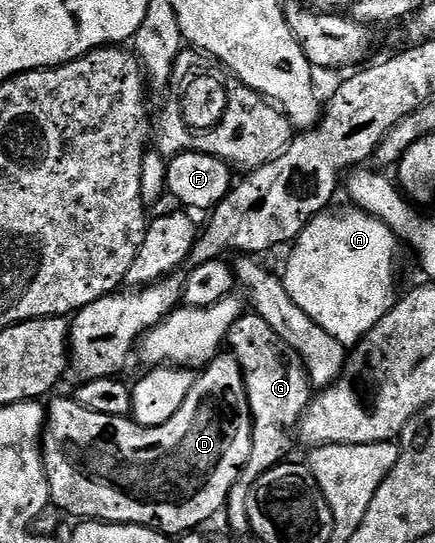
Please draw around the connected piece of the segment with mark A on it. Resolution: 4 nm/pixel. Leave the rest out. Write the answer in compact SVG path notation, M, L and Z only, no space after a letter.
M344 205L338 211L326 209L305 226L303 233L292 244L293 252L285 263L283 278L287 293L291 293L291 301L315 321L331 337L346 345L360 344L361 340L387 312L398 298L397 291L397 247L399 240L383 221L371 217L366 211L359 211L352 205Z

